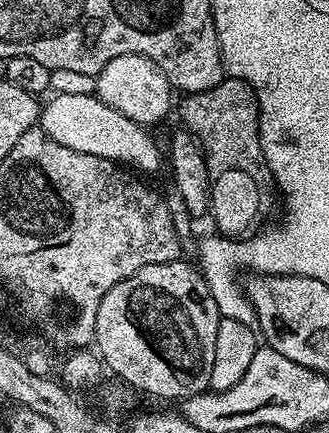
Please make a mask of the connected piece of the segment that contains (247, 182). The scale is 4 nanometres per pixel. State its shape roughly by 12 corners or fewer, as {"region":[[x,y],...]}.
{"region":[[245,81],[192,91],[177,115],[203,146],[225,239],[264,230],[277,188]]}

